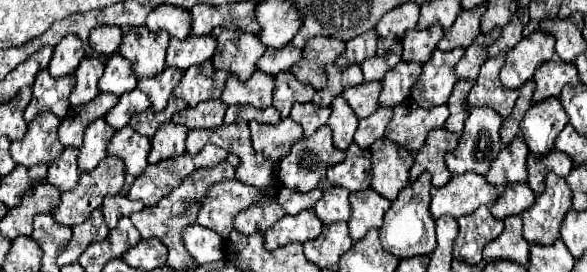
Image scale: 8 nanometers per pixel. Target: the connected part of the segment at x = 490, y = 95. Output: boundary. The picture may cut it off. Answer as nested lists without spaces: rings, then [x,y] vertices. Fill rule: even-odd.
[[[504,55],[484,61],[480,75],[468,95],[468,105],[470,107],[492,107],[506,119],[514,109],[518,91],[510,91],[500,83],[502,67],[504,67]]]

